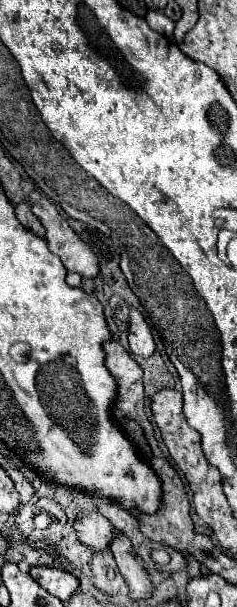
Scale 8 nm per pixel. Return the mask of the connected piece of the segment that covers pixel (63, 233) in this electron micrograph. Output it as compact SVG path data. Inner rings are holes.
M31 193L31 209L41 219L43 227L47 229L47 243L51 253L55 253L67 271L79 273L81 277L95 279L99 275L99 259L91 251L89 245L85 245L79 235L73 231L73 227L63 219L57 211L57 207L41 193Z

